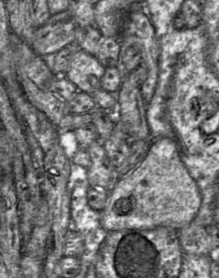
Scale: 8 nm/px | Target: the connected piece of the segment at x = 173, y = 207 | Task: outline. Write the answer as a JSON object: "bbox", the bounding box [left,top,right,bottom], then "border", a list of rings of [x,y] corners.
{"bbox":[100,137,201,232],"border":[[[168,137],[152,138],[144,160],[131,173],[119,178],[109,193],[108,202],[100,211],[101,225],[108,232],[123,229],[148,230],[161,226],[180,230],[195,218],[201,201],[200,190],[182,162],[177,142]]]}

